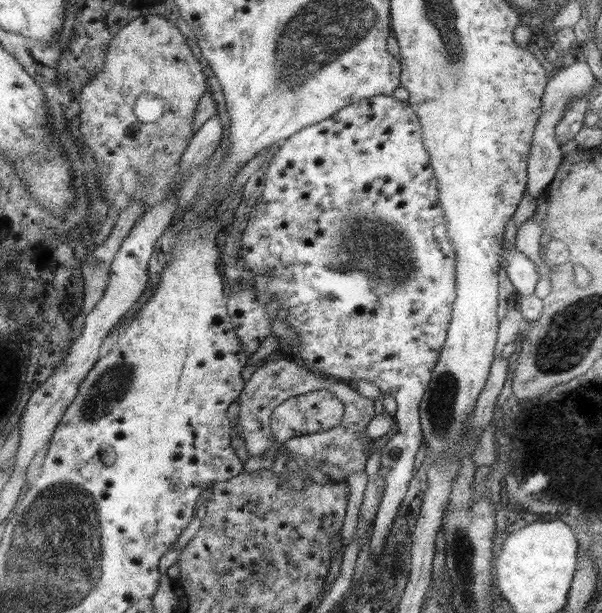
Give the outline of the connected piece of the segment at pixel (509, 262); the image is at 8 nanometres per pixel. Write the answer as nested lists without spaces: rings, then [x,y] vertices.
[[[503,240],[499,252],[499,266],[504,267],[507,277],[519,296],[533,294],[538,278],[538,273],[535,272],[536,265],[515,247],[505,249]]]

